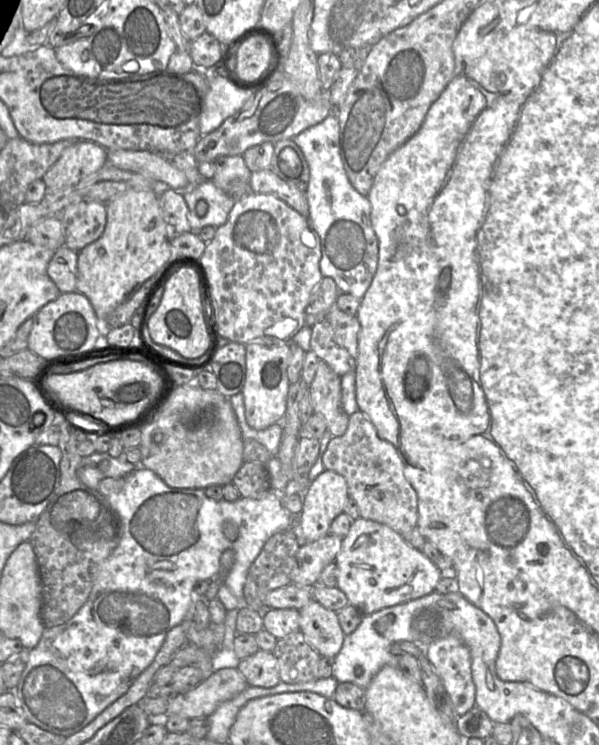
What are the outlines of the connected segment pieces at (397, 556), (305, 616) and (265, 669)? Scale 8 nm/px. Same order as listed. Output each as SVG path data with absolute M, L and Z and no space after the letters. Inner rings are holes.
M362 517L352 521L348 534L342 538L334 563L338 568L337 587L346 595L349 604L363 615L426 596L435 591L442 577L435 563L421 550L409 545L402 535L384 524Z
M312 600L300 611L300 632L321 657L334 659L340 652L345 634L337 612Z
M259 649L255 654L242 659L237 670L248 686L272 688L281 682L278 662L272 652Z

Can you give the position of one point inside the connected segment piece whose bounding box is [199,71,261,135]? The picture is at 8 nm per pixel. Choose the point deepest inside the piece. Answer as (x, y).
(225, 96)

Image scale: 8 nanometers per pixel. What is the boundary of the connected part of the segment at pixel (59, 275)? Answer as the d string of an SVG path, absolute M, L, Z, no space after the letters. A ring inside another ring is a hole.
M67 246L55 250L47 273L61 293L76 291L78 252Z

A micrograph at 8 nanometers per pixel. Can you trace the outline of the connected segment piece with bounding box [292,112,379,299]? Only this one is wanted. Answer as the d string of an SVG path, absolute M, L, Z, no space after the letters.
M332 112L322 122L302 131L292 140L299 146L309 166L310 180L305 196L309 206L309 224L320 238L322 251L320 271L323 277L334 279L340 292L363 299L378 268L379 243L371 222L370 202L366 196L362 196L354 189L343 166L337 114Z

